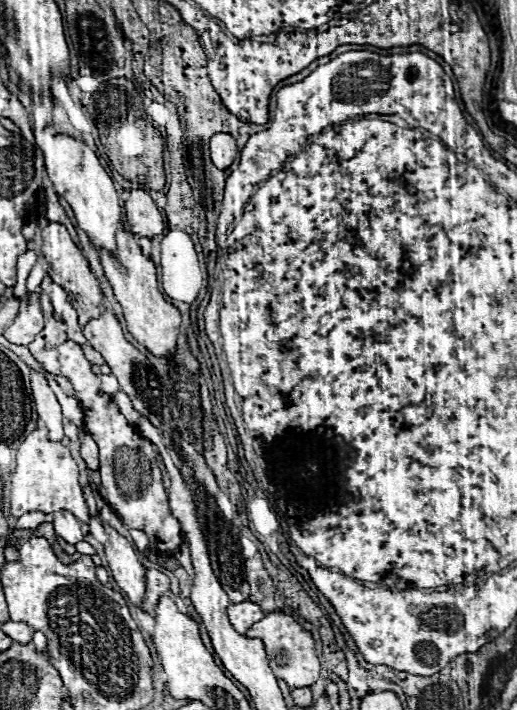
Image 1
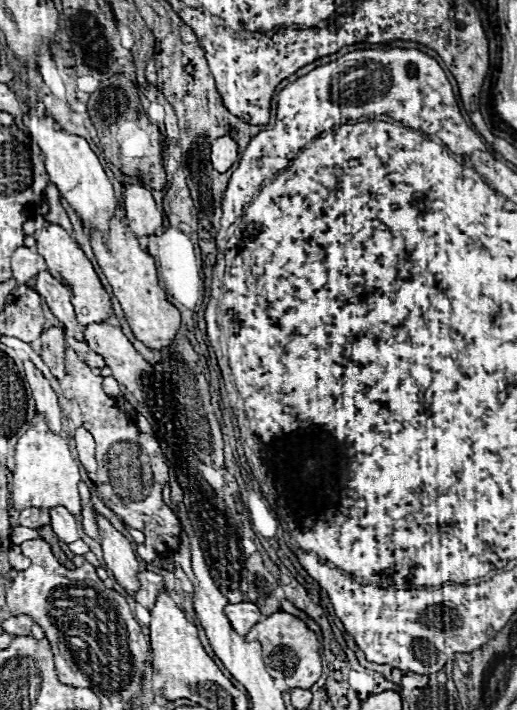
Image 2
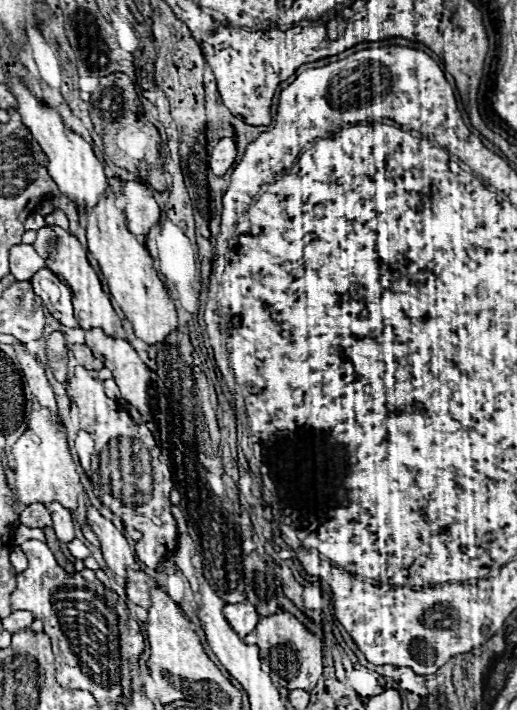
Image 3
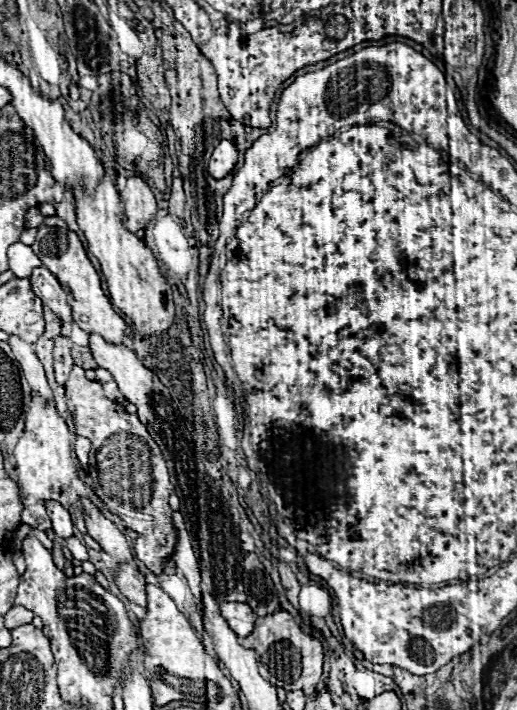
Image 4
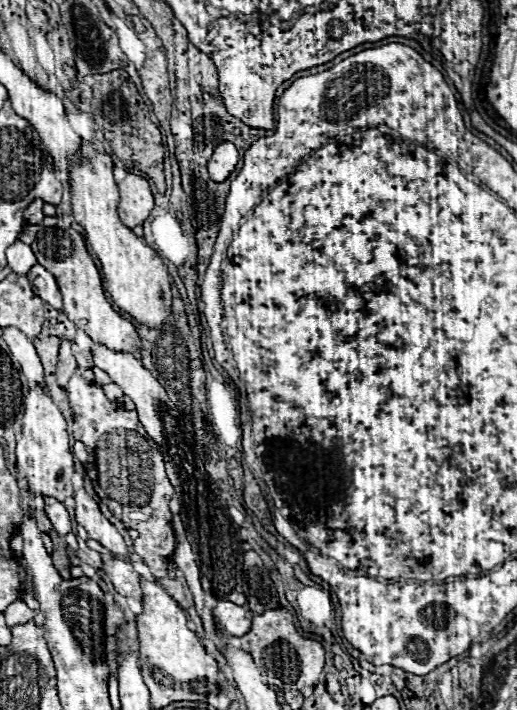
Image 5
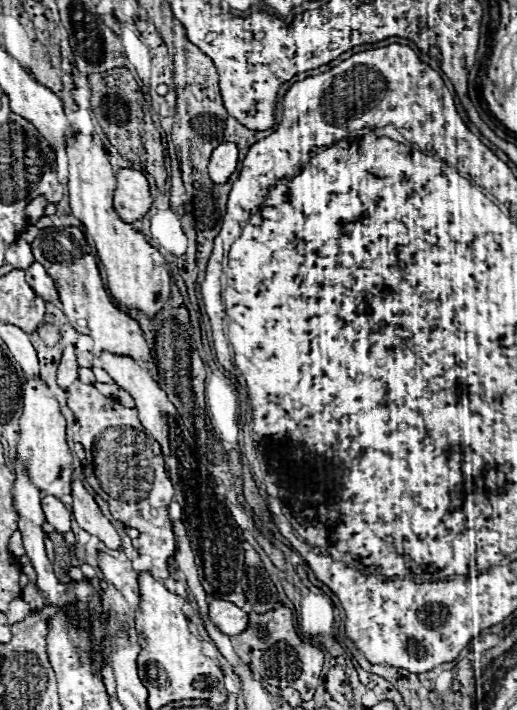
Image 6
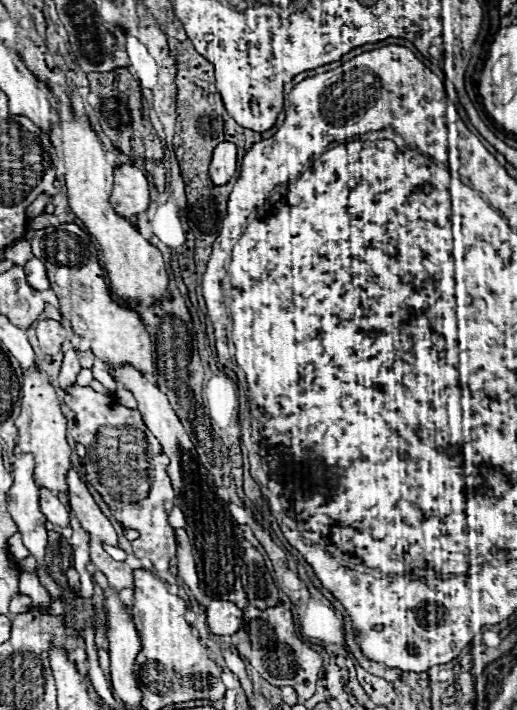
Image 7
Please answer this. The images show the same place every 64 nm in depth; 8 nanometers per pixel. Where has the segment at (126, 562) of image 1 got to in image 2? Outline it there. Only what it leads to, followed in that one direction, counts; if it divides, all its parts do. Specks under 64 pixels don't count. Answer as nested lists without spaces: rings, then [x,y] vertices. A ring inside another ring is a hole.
[[[96,514],[96,526],[102,536],[102,550],[104,550],[106,566],[112,570],[118,584],[126,592],[132,594],[140,586],[138,578],[136,578],[136,574],[140,572],[140,562],[138,562],[130,542],[126,540],[126,536],[122,536],[118,530],[114,530],[114,526],[100,514]]]

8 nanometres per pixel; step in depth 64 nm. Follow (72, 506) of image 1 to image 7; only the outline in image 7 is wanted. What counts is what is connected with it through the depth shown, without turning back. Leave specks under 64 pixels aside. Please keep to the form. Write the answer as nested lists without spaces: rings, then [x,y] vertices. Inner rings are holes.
[[[34,366],[24,374],[20,383],[21,412],[16,418],[18,428],[18,450],[30,452],[36,460],[34,480],[38,486],[52,492],[66,492],[66,472],[70,470],[70,446],[66,442],[66,418],[60,410],[56,388],[48,382],[46,372],[40,366]]]

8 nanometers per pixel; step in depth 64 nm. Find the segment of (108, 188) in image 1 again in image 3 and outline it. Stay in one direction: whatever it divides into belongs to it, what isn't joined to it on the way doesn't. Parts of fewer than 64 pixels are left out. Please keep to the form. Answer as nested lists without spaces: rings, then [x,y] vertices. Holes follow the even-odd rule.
[[[6,74],[4,82],[6,88],[10,88],[10,92],[16,96],[18,100],[18,114],[22,116],[22,122],[26,124],[26,128],[30,128],[34,140],[40,144],[40,148],[44,150],[46,158],[48,158],[48,172],[52,176],[52,180],[58,184],[58,188],[62,190],[62,194],[66,194],[68,198],[72,198],[76,202],[76,206],[94,206],[98,204],[100,196],[108,190],[108,182],[104,176],[104,168],[100,164],[100,160],[94,156],[92,146],[78,134],[74,134],[60,118],[60,112],[56,108],[50,108],[46,104],[42,104],[36,96],[30,94],[28,86],[24,86],[20,82],[20,78]]]

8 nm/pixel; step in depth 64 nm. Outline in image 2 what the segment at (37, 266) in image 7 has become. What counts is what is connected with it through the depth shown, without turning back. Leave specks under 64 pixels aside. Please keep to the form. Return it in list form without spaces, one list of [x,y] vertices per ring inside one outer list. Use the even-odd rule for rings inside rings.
[[[44,270],[44,272],[40,272],[36,276],[34,290],[46,300],[48,308],[64,324],[66,330],[80,326],[78,320],[76,320],[76,316],[74,316],[74,308],[70,304],[70,290],[62,282],[54,280],[48,270]]]

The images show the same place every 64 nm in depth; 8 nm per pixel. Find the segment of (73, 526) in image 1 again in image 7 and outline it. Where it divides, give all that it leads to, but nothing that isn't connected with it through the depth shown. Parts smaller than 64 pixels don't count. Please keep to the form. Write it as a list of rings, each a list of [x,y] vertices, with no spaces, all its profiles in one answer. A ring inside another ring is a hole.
[[[40,488],[40,508],[44,512],[44,516],[58,528],[68,526],[68,510],[64,504],[60,504],[60,500],[56,498],[54,492]]]

